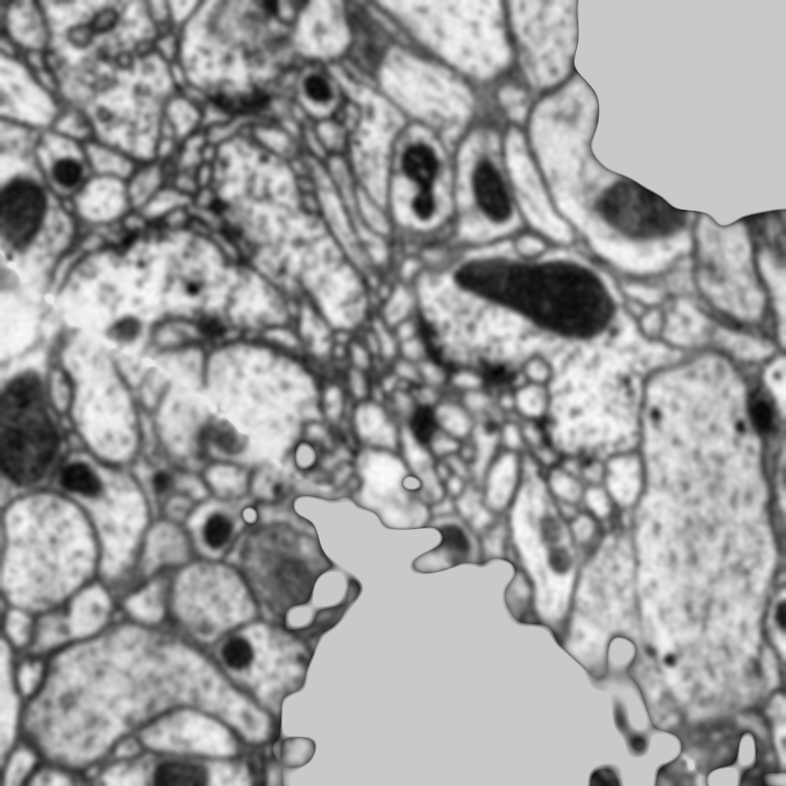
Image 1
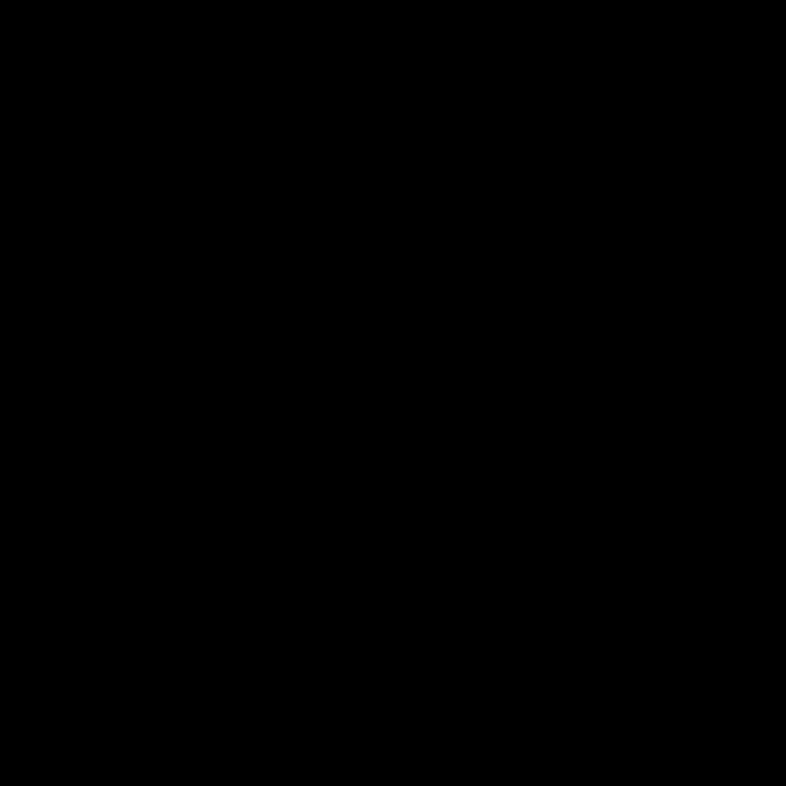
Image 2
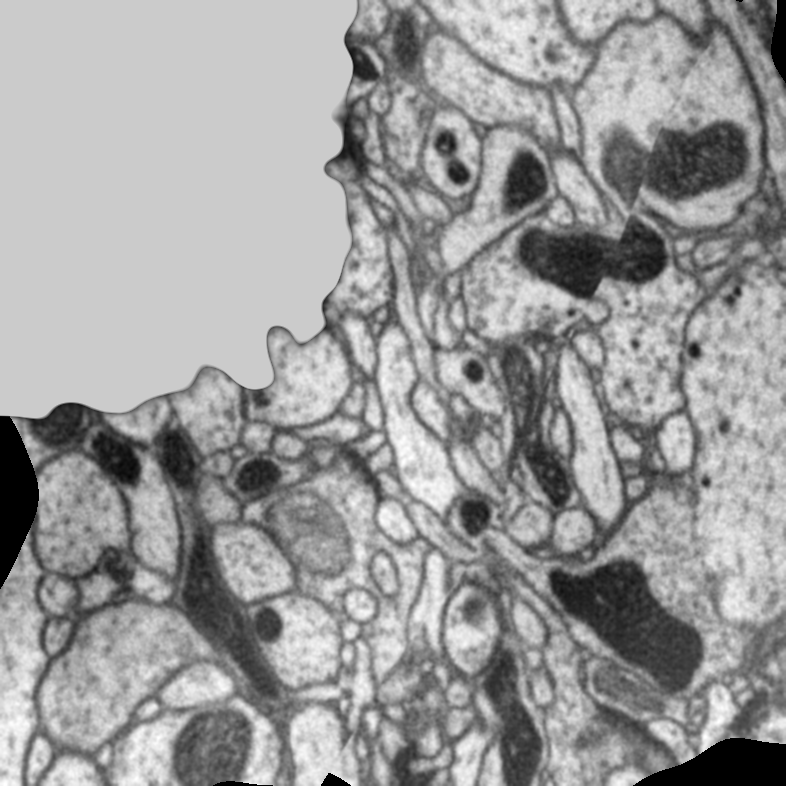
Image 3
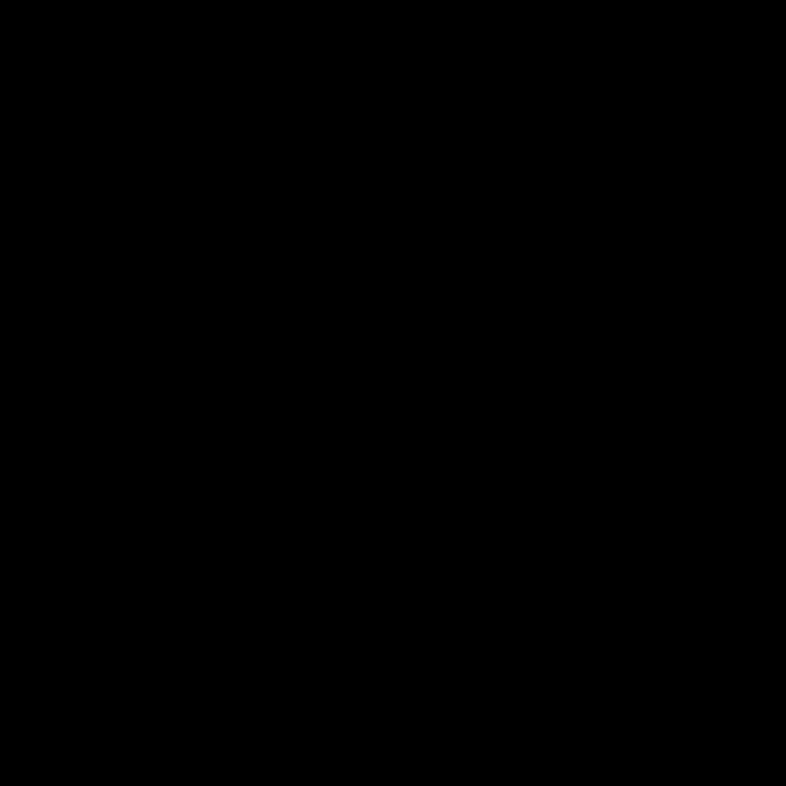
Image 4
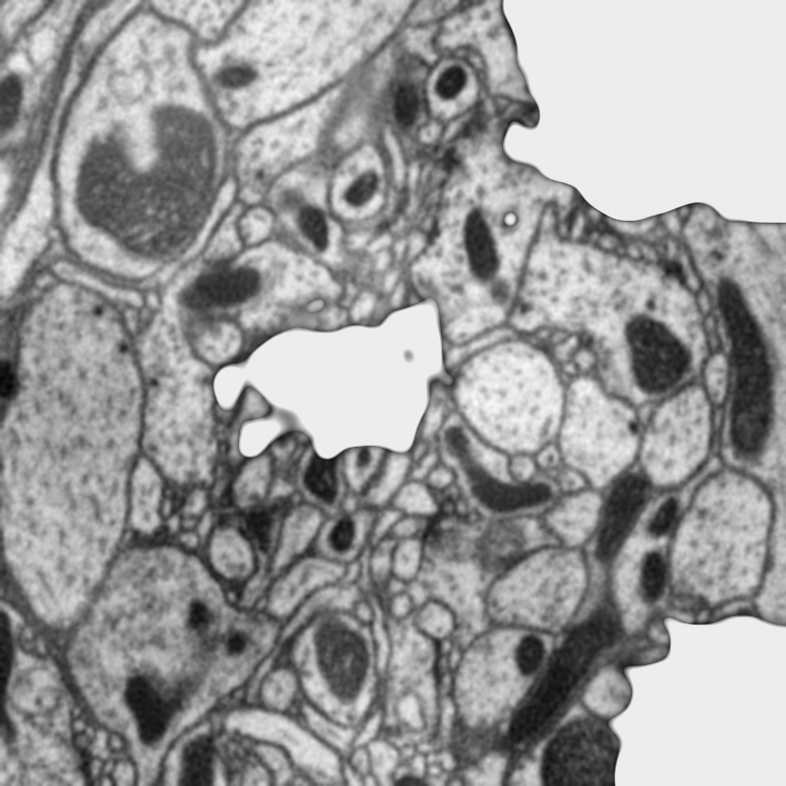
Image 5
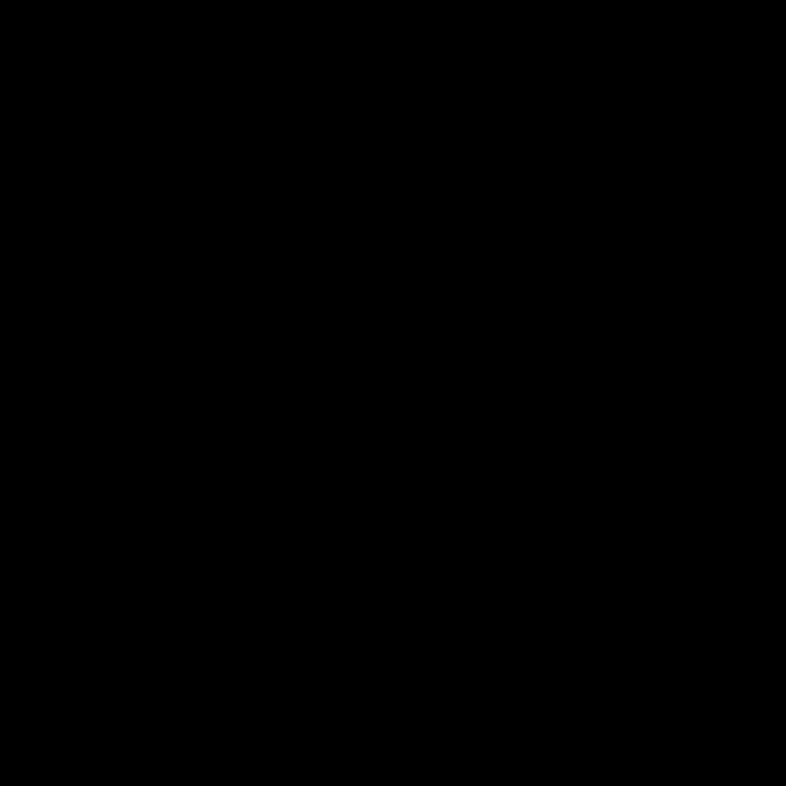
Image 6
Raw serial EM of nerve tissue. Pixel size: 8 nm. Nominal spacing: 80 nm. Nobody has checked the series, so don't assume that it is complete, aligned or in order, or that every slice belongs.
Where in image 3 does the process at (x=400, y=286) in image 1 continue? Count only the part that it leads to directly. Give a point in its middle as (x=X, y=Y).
(x=518, y=182)

